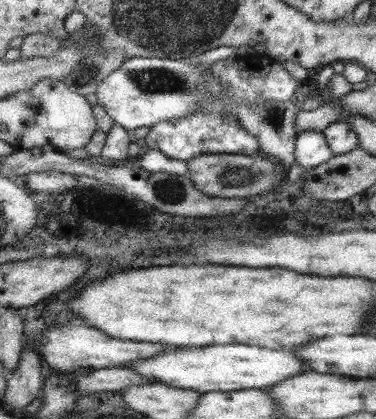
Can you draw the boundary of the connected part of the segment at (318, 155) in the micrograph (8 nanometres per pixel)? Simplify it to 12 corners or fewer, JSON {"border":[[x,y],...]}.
{"border":[[322,132],[296,134],[294,163],[304,170],[333,156]]}

